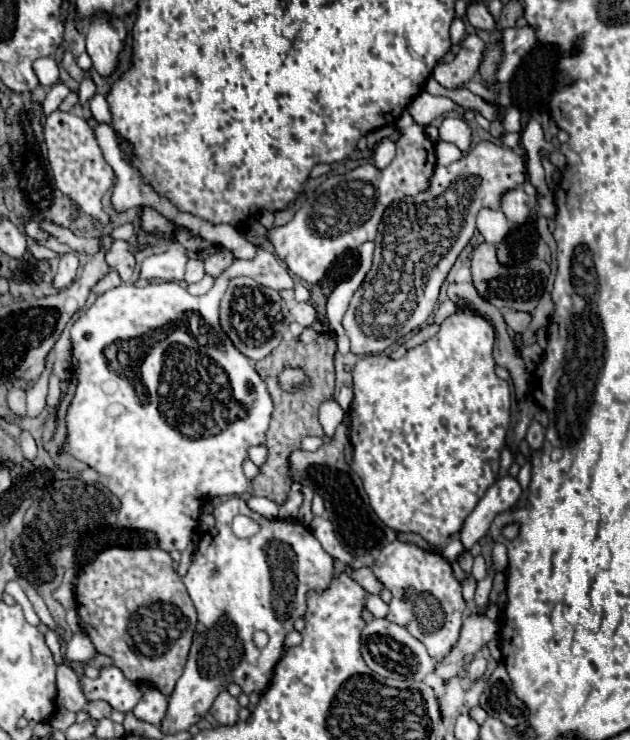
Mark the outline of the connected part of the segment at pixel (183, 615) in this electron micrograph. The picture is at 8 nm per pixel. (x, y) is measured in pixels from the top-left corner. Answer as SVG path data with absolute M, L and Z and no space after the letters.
M156 547L102 551L78 573L76 605L82 629L102 655L110 657L128 679L154 685L170 697L186 665L196 611L166 551Z

